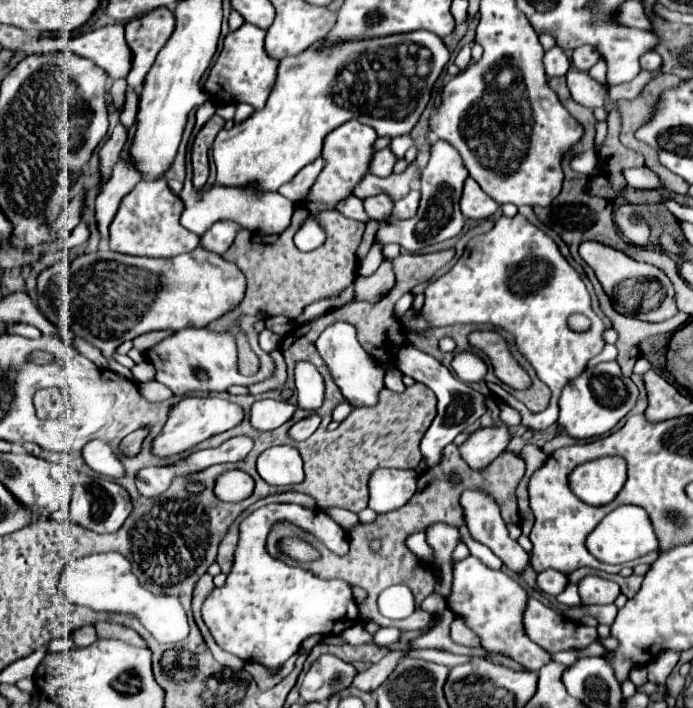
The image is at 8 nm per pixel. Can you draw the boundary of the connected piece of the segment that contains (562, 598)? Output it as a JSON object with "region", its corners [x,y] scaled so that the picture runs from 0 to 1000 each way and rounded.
{"region":[[[821,823],[814,836],[804,843],[804,849],[810,853],[825,857],[837,855],[838,849],[834,838],[834,828]]]}

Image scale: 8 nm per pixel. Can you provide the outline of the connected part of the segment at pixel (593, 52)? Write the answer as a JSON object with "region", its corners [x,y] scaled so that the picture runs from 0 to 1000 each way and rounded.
{"region":[[[838,64],[827,72],[827,92],[835,97],[835,100],[850,100],[861,86],[867,83],[864,72],[853,64]]]}

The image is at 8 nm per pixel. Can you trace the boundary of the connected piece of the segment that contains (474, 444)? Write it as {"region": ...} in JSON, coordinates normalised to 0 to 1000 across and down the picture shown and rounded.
{"region":[[[700,603],[688,606],[665,631],[665,645],[683,662],[697,662],[709,654],[723,637],[732,634],[737,623],[737,612],[732,603]]]}

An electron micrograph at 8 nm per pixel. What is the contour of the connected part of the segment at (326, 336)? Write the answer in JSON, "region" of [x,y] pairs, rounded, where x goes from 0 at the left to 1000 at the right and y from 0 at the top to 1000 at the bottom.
{"region":[[[486,453],[483,459],[478,456],[457,479],[457,496],[475,516],[483,541],[492,547],[495,559],[509,575],[535,575],[544,569],[544,555],[554,548],[553,534],[556,524],[553,518],[521,490],[515,479],[512,459],[506,456]]]}

